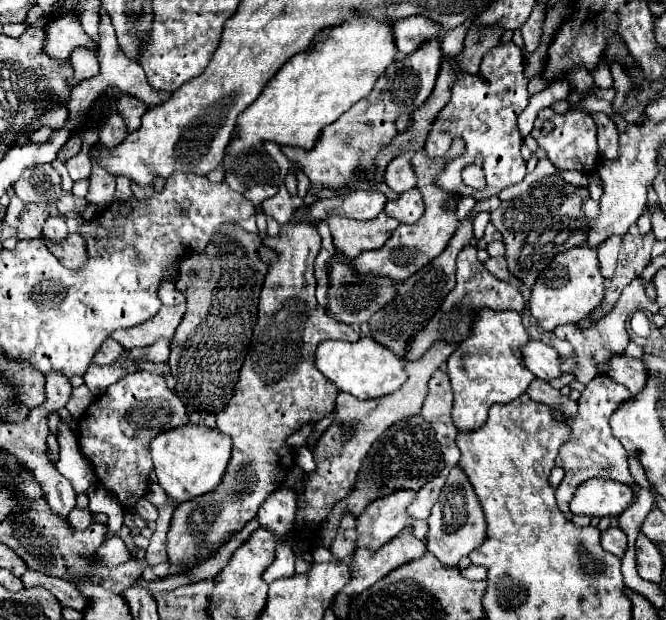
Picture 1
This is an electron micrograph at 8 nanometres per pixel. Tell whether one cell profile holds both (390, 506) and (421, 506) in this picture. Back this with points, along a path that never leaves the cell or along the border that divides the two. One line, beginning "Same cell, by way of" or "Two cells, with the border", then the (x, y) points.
Two cells, with the border (416, 492), (416, 498), (407, 507), (407, 513), (408, 515), (410, 515), (410, 517), (413, 517), (416, 520), (426, 521)

